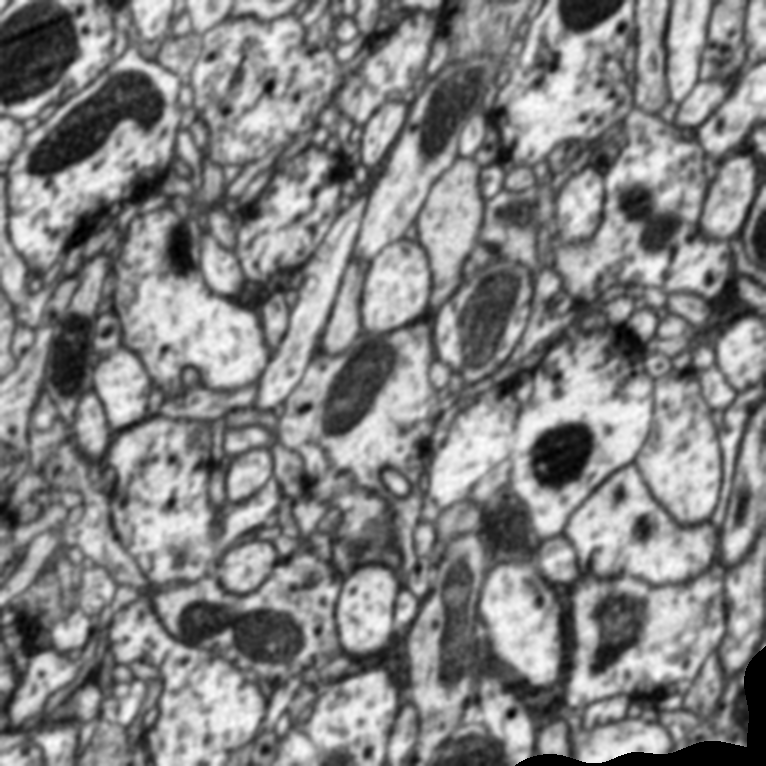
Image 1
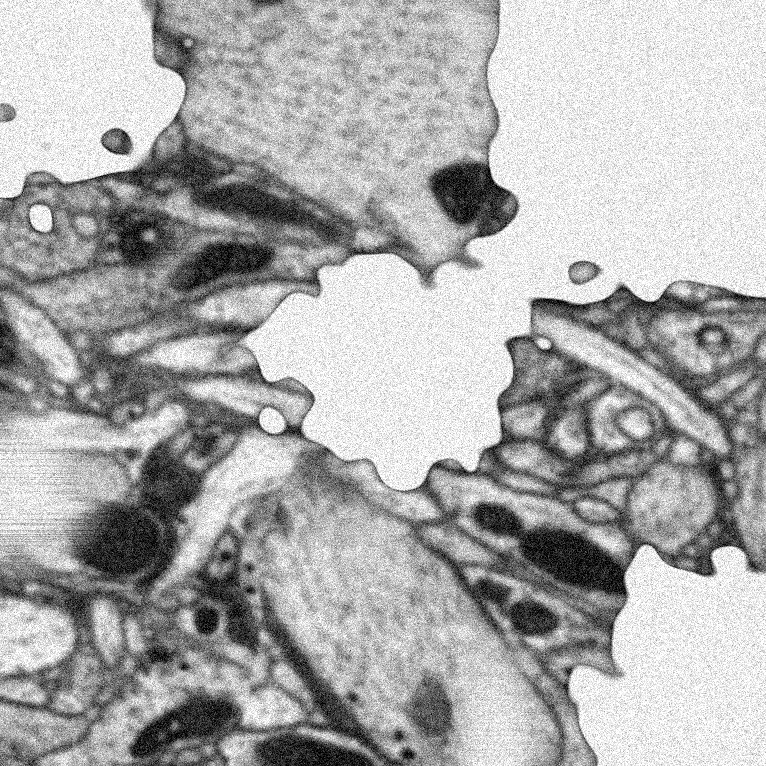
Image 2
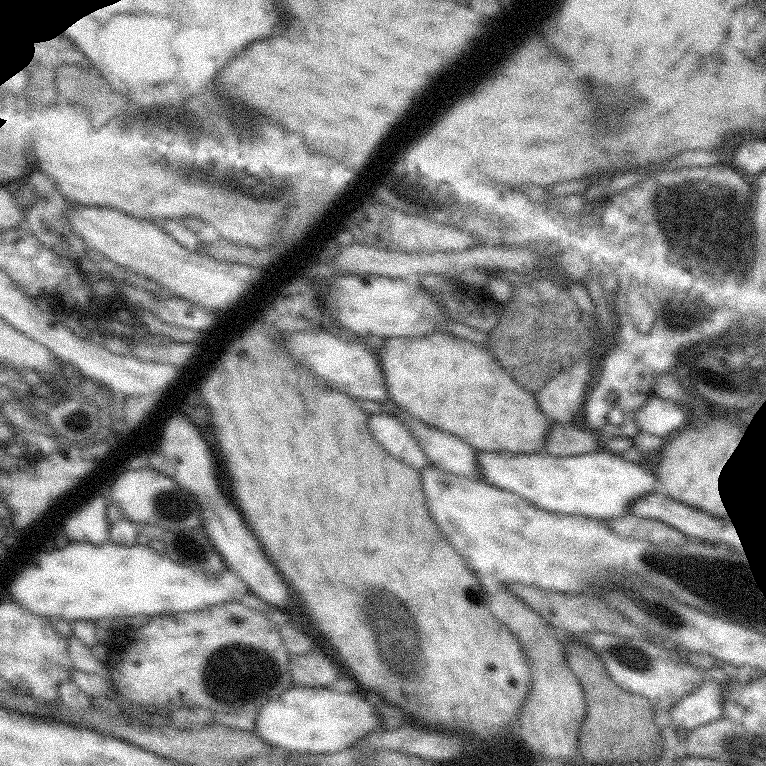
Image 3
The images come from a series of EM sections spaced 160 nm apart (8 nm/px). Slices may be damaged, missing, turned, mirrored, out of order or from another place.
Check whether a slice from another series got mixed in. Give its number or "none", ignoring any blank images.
1

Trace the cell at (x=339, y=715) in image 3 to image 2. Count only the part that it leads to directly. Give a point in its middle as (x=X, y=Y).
(x=256, y=710)

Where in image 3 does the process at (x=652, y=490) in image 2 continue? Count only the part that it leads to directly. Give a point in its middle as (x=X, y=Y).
(x=701, y=468)

